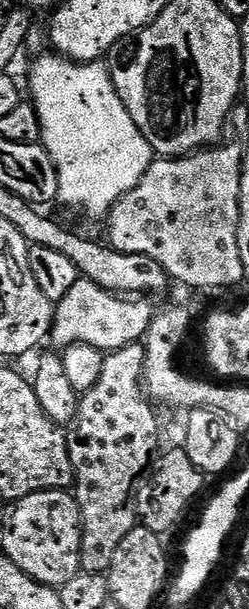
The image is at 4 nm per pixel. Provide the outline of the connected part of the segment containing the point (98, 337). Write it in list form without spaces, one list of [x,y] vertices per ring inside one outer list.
[[[78,278],[71,285],[67,297],[63,297],[53,313],[51,343],[57,349],[89,345],[106,353],[118,351],[132,343],[141,343],[153,321],[155,307],[149,301],[130,301],[114,292],[105,291],[95,281]]]

